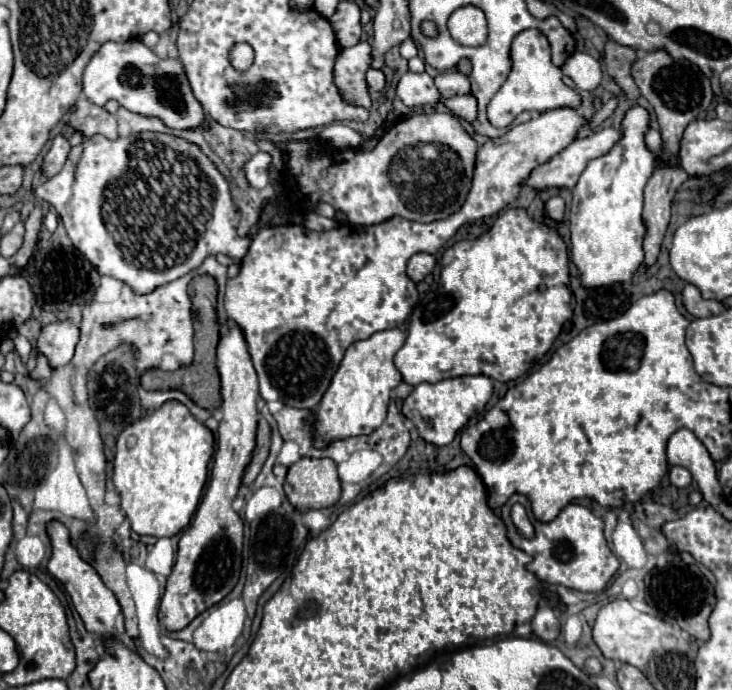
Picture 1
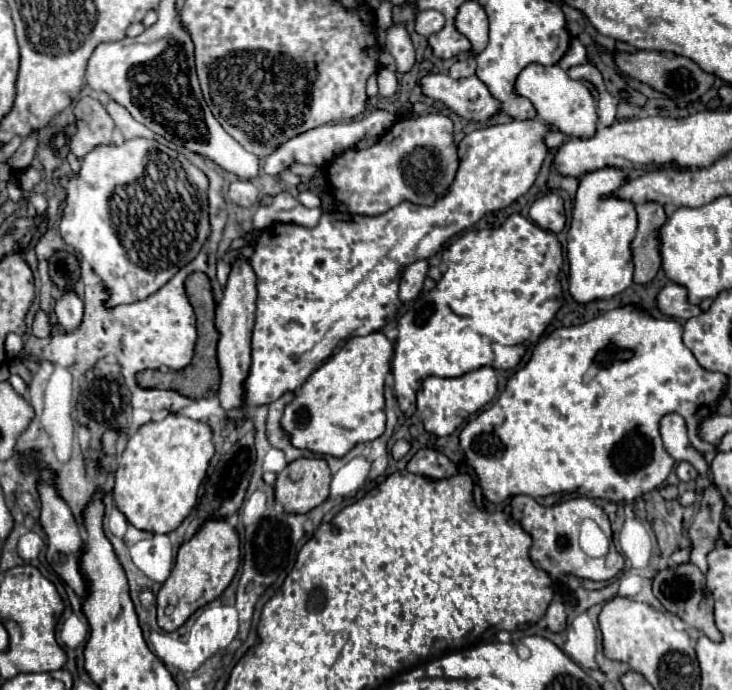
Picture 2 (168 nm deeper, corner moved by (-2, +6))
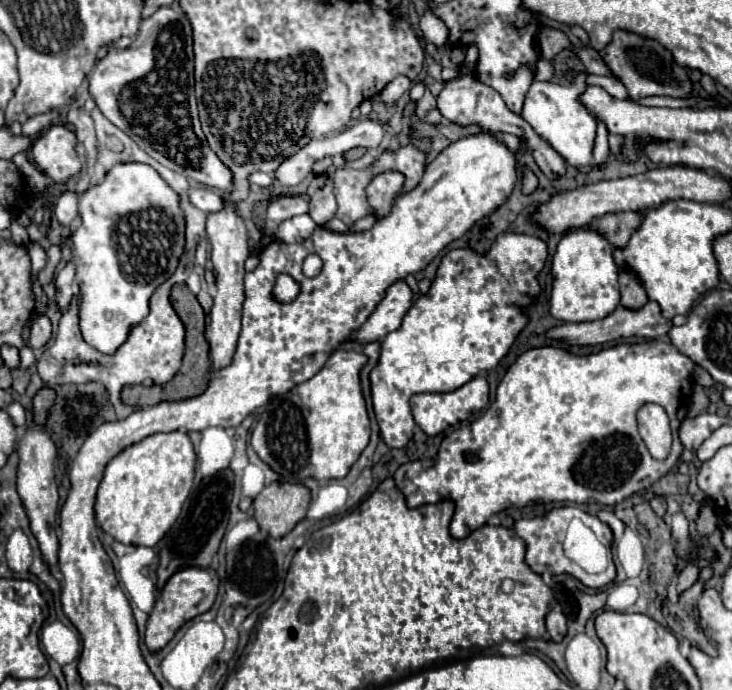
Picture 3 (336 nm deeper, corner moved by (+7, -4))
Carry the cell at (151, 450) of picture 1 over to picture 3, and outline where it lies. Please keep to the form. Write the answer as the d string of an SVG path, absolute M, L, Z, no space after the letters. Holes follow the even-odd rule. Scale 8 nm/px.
M186 432L152 434L114 456L100 482L94 516L114 540L132 546L154 546L176 522L194 480L196 454Z

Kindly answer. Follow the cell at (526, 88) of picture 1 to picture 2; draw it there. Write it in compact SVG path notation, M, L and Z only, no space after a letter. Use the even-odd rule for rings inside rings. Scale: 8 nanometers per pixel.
M541 64L525 66L515 80L513 92L517 92L517 96L525 96L527 100L531 100L531 104L537 110L539 120L557 126L561 132L565 132L569 136L577 136L577 138L593 136L595 122L597 122L595 100L583 82L571 80L567 76L567 72L561 70L557 64L549 66L549 68L545 68Z

